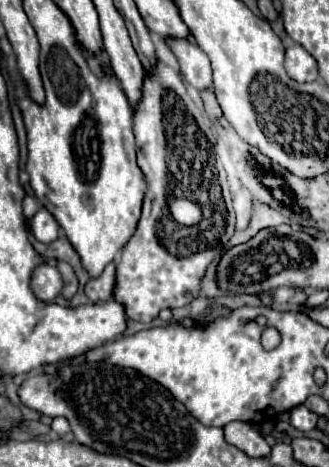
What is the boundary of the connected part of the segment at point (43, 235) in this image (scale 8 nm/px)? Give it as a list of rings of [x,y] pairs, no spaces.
[[[40,208],[32,218],[30,218],[30,230],[34,234],[36,240],[40,242],[54,242],[58,238],[58,232],[60,232],[60,226],[58,222],[54,220],[54,216],[46,210],[46,208]]]

